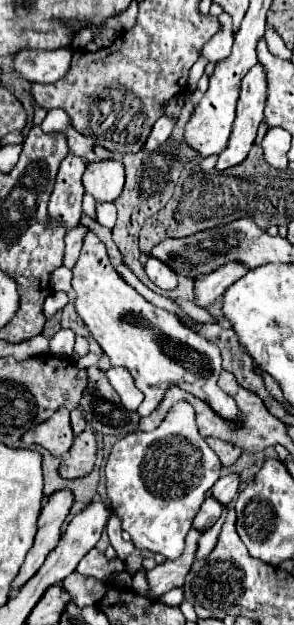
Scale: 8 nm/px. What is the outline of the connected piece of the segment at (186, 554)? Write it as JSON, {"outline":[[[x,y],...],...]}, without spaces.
{"outline":[[[190,530],[182,556],[178,556],[174,560],[166,560],[164,564],[156,566],[154,570],[150,570],[146,574],[146,580],[148,580],[146,598],[150,602],[156,602],[168,590],[178,588],[178,586],[184,584],[184,578],[186,578],[186,574],[188,574],[188,570],[190,570],[190,566],[194,562],[194,552],[196,552],[196,544],[198,544],[200,536],[202,536],[200,532]]]}

